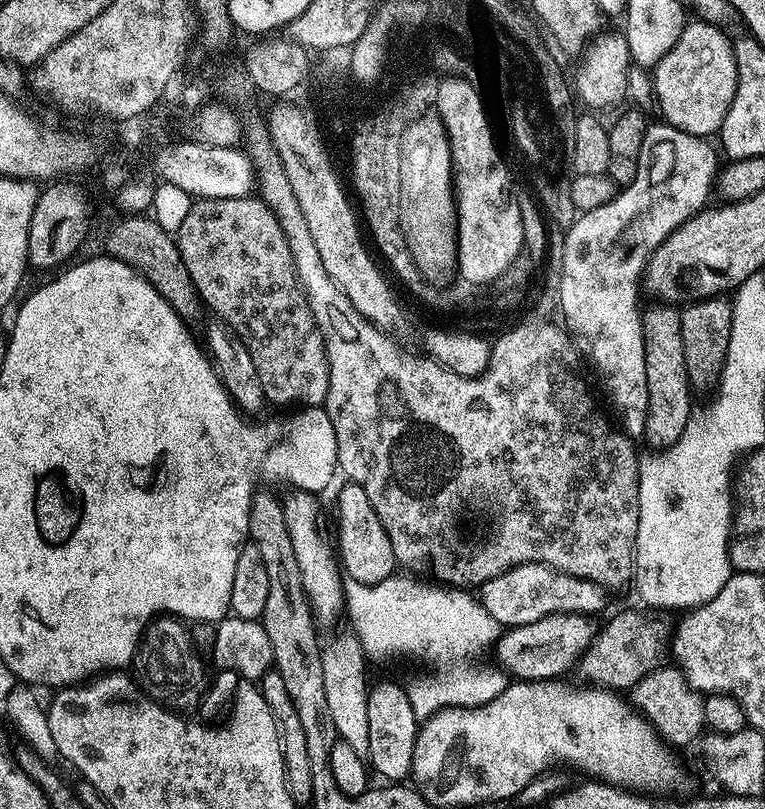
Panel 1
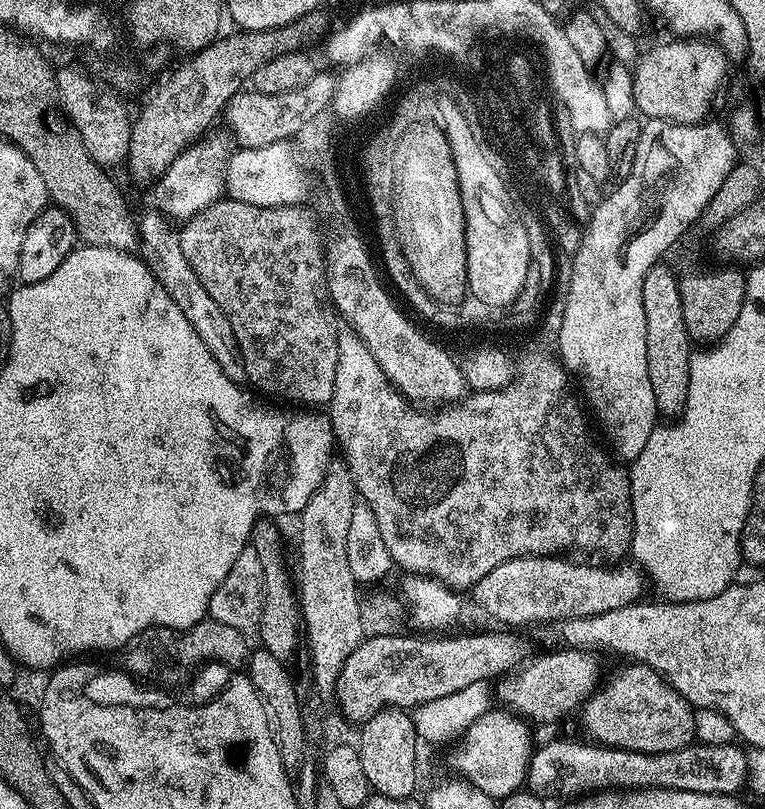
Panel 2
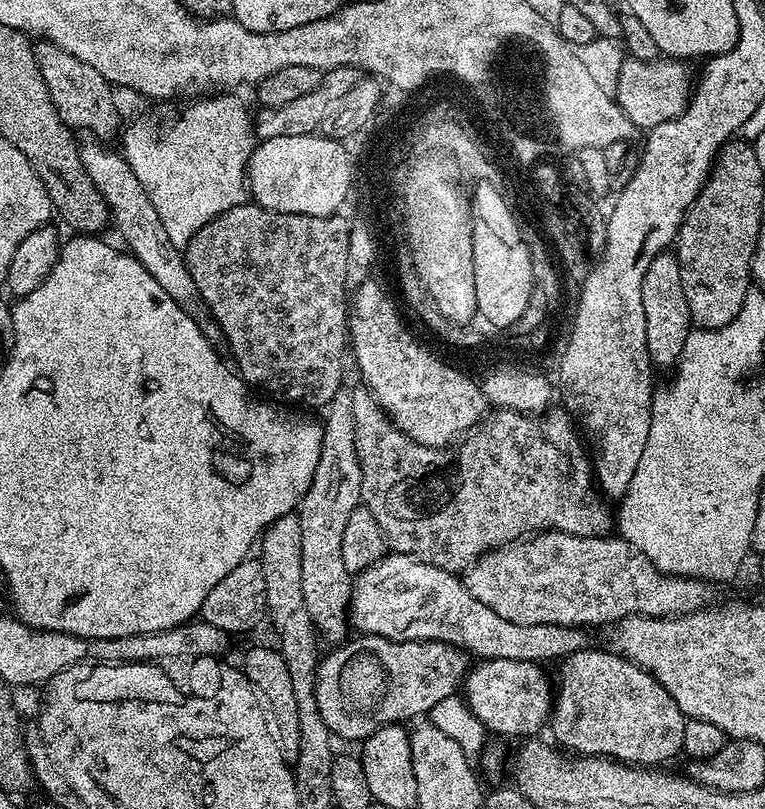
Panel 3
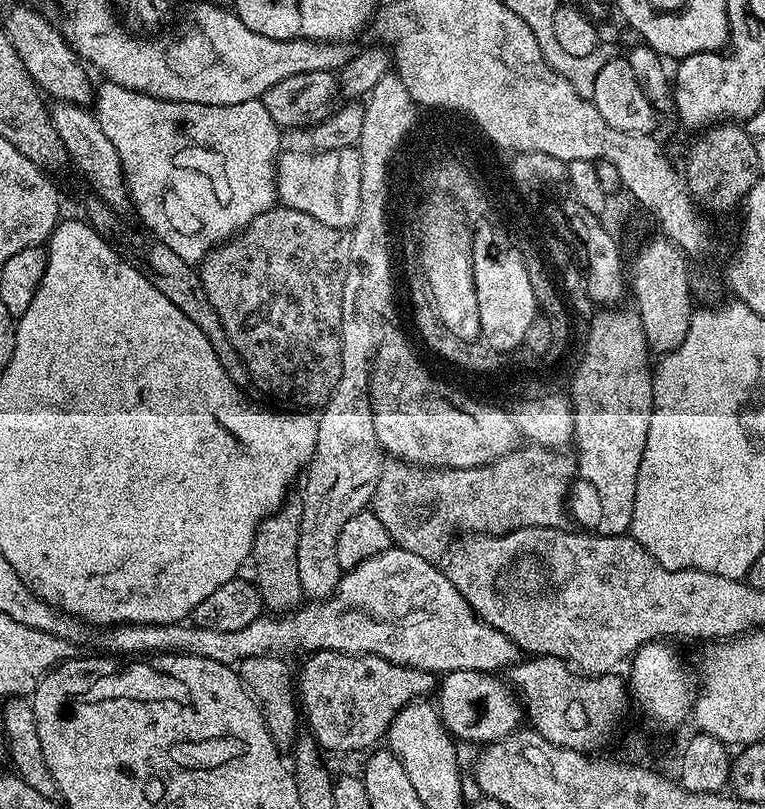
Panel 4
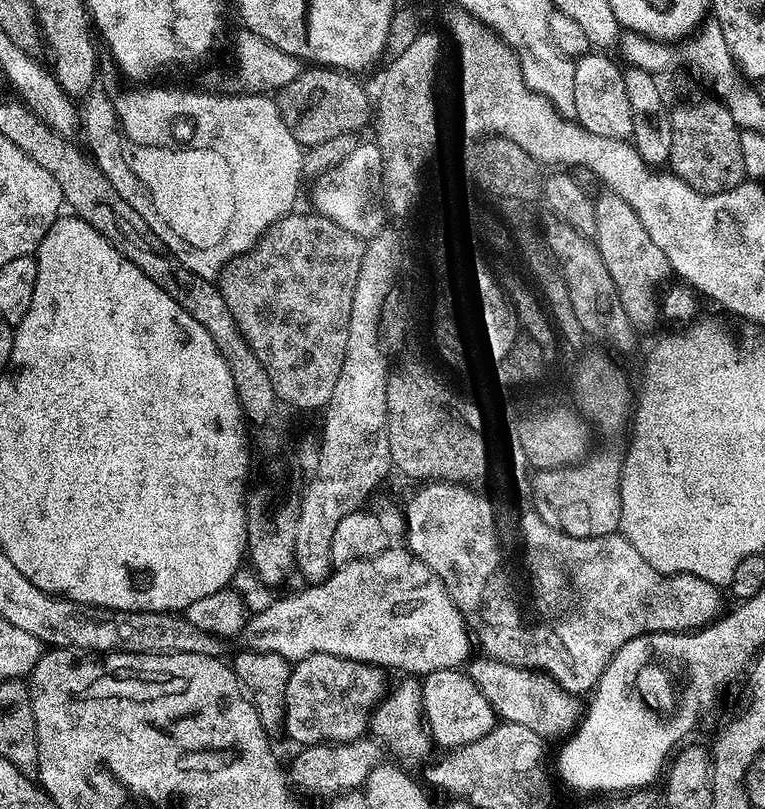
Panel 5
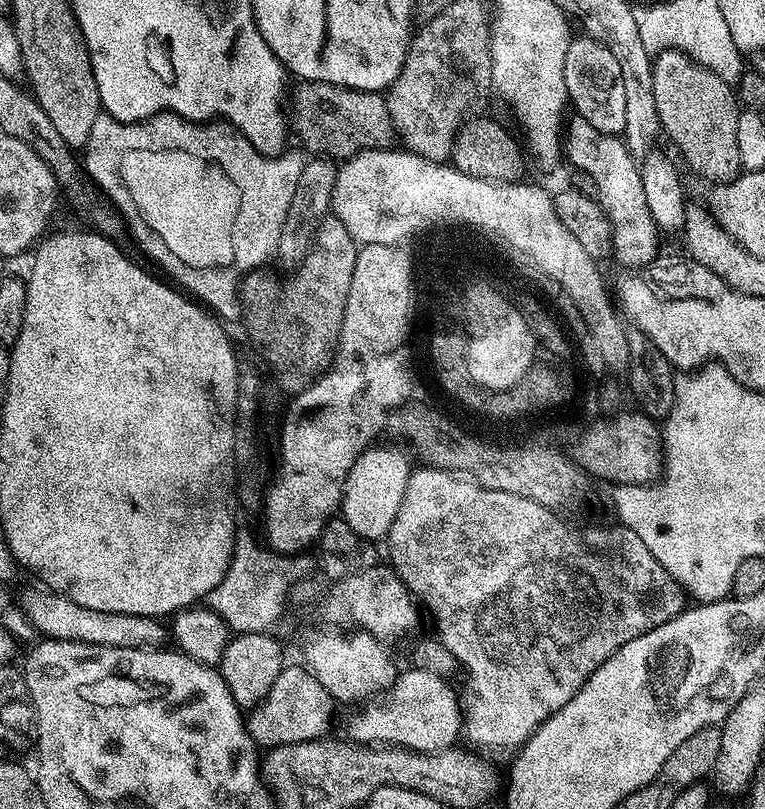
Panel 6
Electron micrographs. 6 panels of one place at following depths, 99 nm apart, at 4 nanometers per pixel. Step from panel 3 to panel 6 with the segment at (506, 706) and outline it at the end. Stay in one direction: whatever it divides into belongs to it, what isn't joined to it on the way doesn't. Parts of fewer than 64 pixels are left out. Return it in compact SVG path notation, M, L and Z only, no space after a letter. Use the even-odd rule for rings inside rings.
M409 667L409 672L401 671L390 687L375 698L368 698L348 720L349 741L365 746L395 746L408 748L412 752L439 752L453 747L462 736L461 697L457 689L452 689L445 677L430 673L429 670Z

